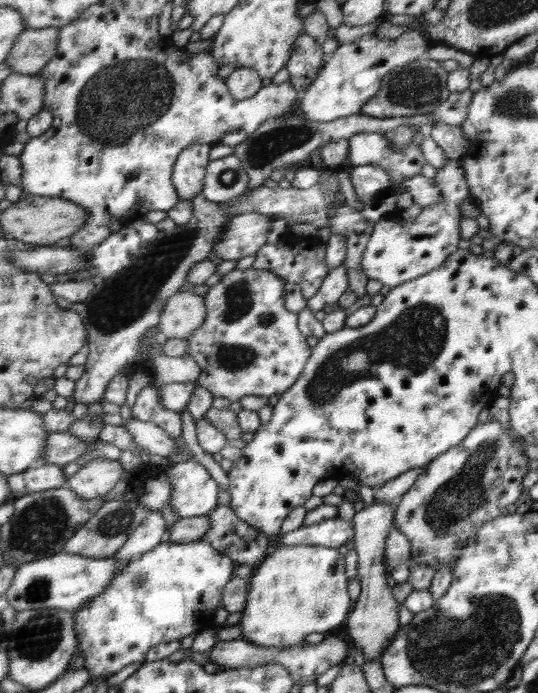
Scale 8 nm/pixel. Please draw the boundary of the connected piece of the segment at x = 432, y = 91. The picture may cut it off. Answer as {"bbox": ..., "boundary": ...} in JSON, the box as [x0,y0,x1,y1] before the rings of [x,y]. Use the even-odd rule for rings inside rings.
{"bbox":[360,58,451,118],"boundary":[[[426,58],[422,61],[415,61],[403,68],[397,68],[396,71],[388,72],[382,78],[380,90],[362,106],[360,112],[376,118],[409,117],[432,112],[451,93],[446,86],[448,78],[448,72],[442,68],[438,60]]]}

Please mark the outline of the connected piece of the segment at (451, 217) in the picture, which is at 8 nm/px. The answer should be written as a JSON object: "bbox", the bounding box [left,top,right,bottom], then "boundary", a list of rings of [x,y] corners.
{"bbox":[360,159,472,287],"boundary":[[[448,159],[446,165],[436,169],[433,181],[440,192],[440,201],[426,207],[412,203],[408,208],[396,208],[372,225],[373,231],[360,261],[360,268],[367,279],[390,287],[404,285],[436,270],[450,254],[457,252],[458,244],[463,239],[460,229],[464,215],[460,211],[460,204],[466,198],[472,198],[462,161]]]}

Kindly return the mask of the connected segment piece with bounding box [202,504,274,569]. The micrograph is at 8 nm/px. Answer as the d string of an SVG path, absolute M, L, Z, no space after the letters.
M218 504L208 512L211 530L202 538L222 554L229 555L238 564L257 568L273 549L273 538L249 526L234 511Z

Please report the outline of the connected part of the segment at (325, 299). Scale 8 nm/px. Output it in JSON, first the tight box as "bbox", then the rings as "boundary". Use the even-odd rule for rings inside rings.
{"bbox":[306,263,349,313],"boundary":[[[342,263],[340,266],[333,268],[324,280],[322,286],[318,288],[312,298],[306,300],[306,306],[314,313],[326,308],[328,304],[338,303],[338,298],[349,290],[348,267]]]}

